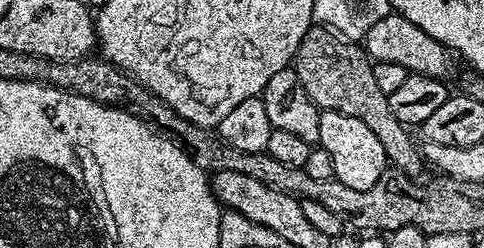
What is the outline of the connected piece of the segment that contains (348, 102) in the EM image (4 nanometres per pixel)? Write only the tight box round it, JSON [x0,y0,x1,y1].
[293,25,425,177]

